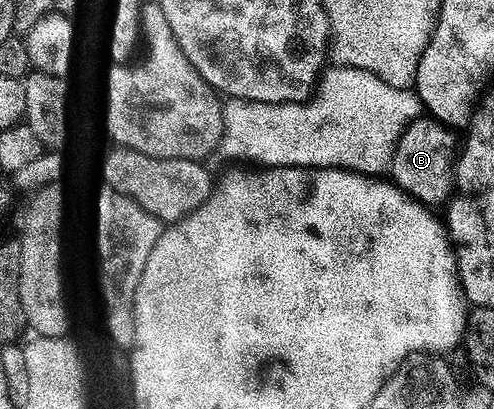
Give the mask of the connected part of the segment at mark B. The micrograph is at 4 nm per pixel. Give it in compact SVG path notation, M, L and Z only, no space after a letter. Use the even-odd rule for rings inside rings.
M422 115L407 126L397 144L391 166L392 180L423 205L444 206L453 196L459 137L452 132L456 133L446 122Z

